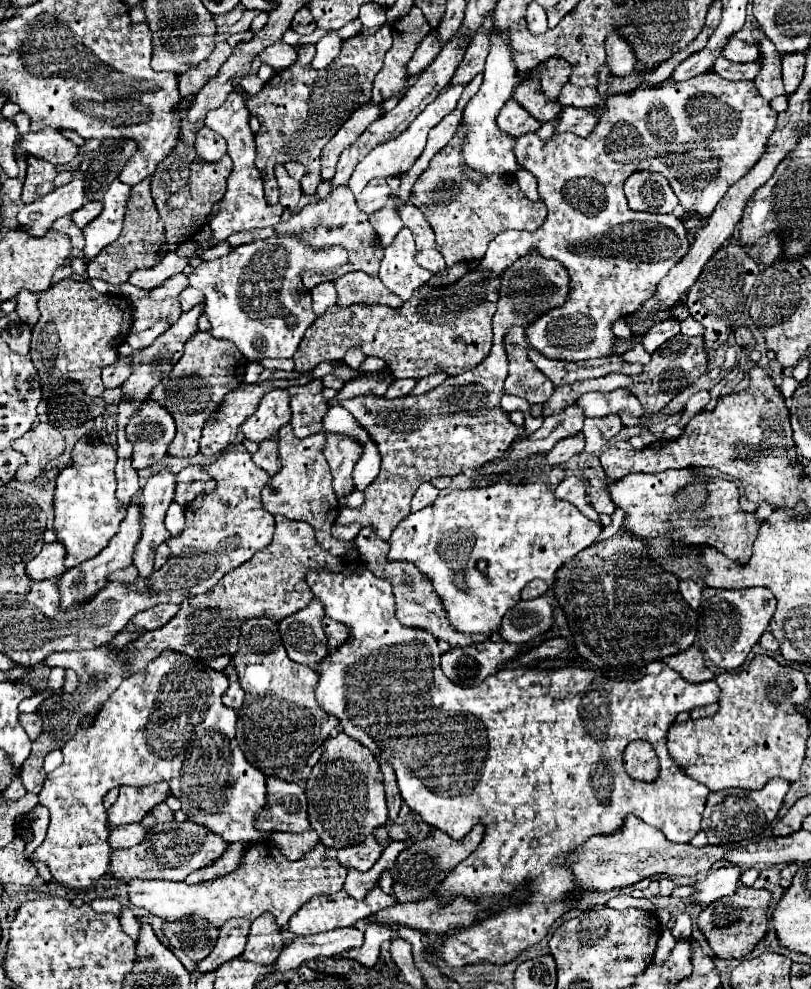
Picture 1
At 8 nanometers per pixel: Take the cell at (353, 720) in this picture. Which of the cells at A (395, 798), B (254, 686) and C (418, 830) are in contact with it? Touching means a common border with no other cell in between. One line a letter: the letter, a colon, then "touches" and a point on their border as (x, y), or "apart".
A: touches (396, 778)
B: touches (319, 703)
C: touches (418, 815)

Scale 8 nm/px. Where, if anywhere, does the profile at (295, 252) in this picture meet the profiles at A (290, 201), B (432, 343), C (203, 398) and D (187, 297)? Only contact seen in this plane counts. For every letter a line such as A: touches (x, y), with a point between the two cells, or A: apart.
A: apart
B: touches (303, 337)
C: touches (233, 344)
D: touches (201, 292)

